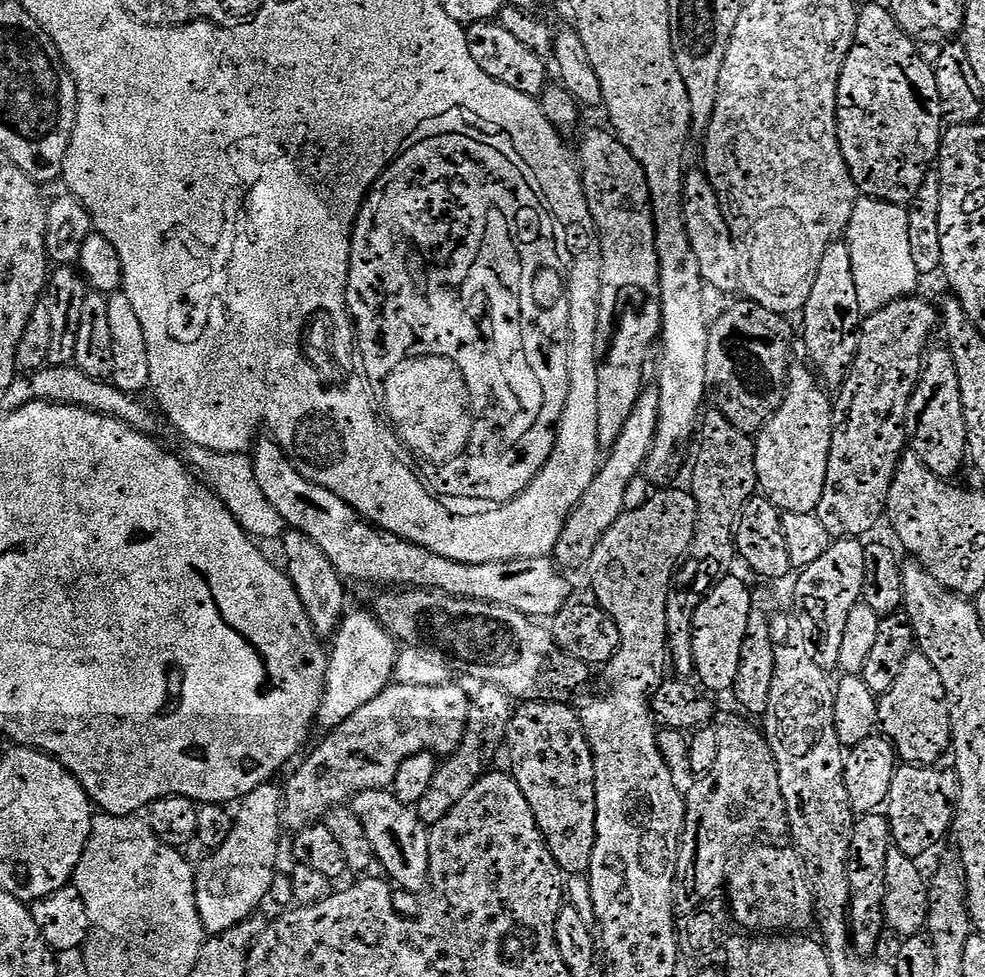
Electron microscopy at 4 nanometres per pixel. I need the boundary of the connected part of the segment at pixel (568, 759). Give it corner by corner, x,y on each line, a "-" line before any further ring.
521,703
513,711
508,724
507,750
508,760
512,763
510,775
518,782
522,794
526,794
526,802
530,802
530,810
534,810
534,818
544,835
544,845
550,850
561,873
568,876
587,873
596,837
596,791
592,751
577,709
568,704

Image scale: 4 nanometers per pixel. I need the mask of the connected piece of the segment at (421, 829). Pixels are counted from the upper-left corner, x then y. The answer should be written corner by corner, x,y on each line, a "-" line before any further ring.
382,788
356,793
350,801
350,806
354,814
358,814
358,822
362,822
362,827
366,830
366,838
370,838
375,863
384,867
383,875
397,889
400,887
408,892
420,892
424,888
425,891
430,884
428,879
429,829
419,819
417,813
409,805
398,802
398,798
391,790

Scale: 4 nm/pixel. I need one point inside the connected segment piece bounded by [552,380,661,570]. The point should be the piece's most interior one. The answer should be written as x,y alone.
601,505

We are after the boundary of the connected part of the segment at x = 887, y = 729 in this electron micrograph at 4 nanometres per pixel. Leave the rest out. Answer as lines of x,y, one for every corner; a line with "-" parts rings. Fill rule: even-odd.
913,650
901,673
894,680
893,688
879,697
876,719
883,735
896,748
896,755
906,764
936,766
952,747
952,708
948,704
942,674
934,670
930,658

